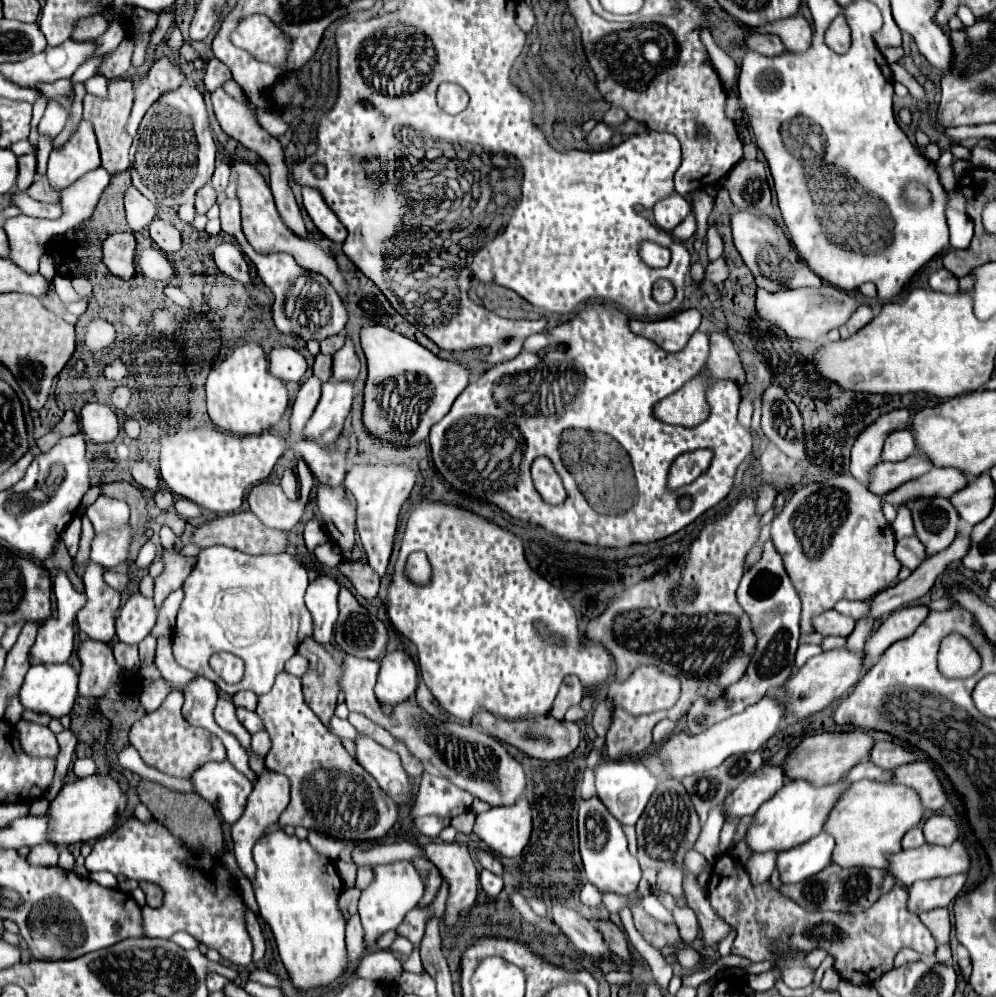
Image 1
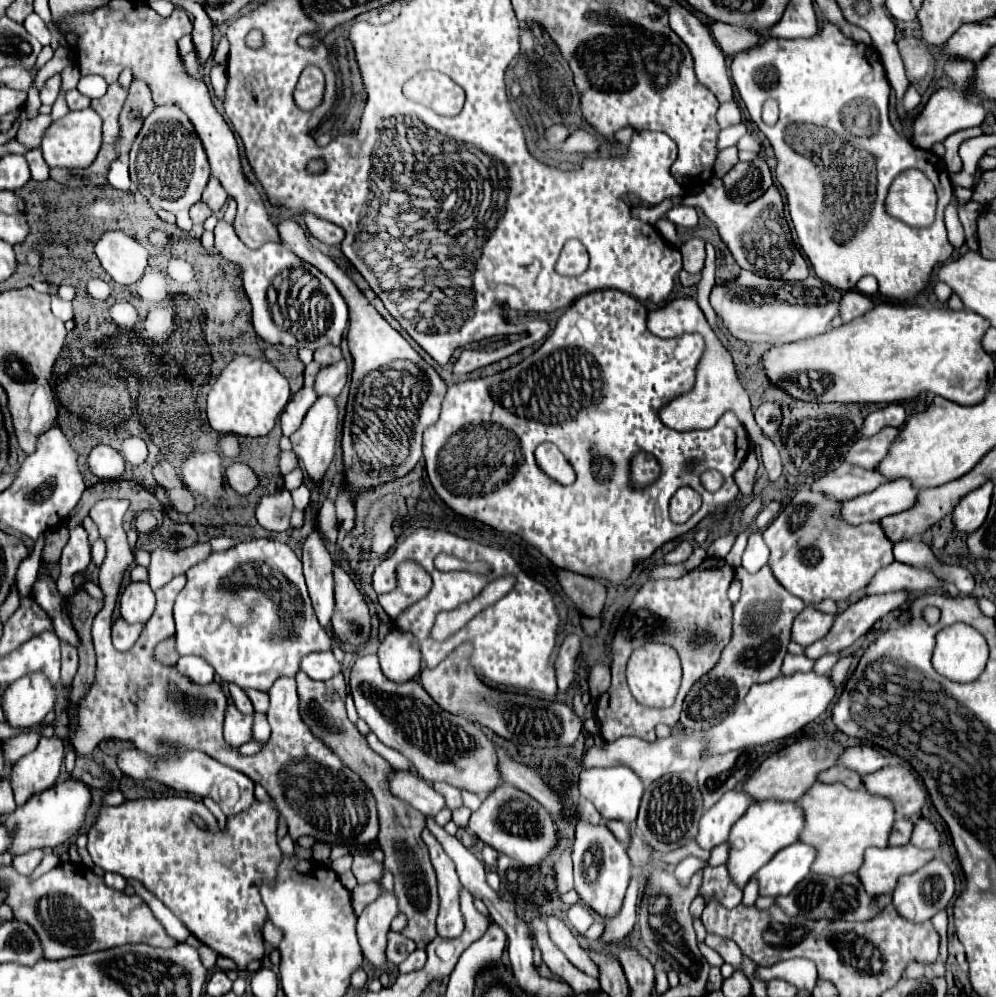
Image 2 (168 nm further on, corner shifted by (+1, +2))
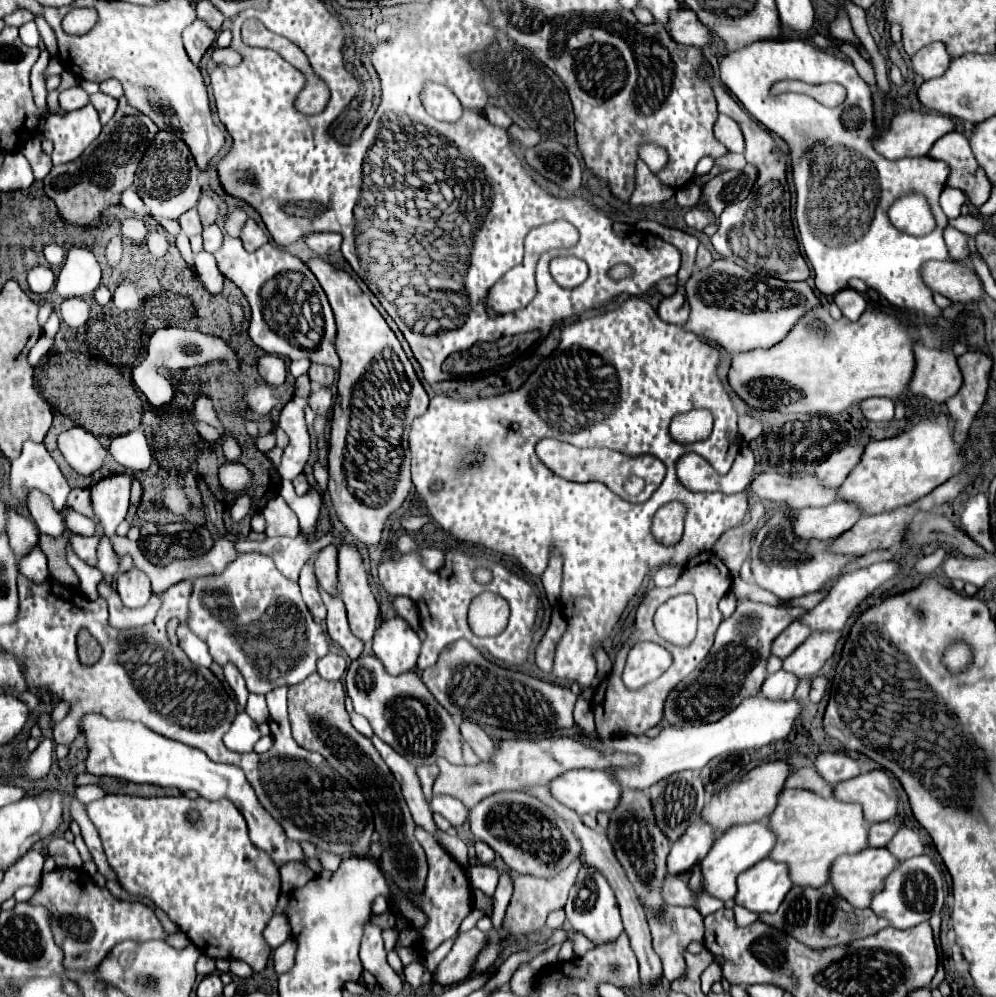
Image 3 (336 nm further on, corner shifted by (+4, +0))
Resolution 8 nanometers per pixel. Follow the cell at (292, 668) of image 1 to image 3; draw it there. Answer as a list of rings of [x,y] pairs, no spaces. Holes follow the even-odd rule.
[[[329,652],[327,656],[317,660],[317,672],[325,680],[341,680],[345,670],[347,670],[347,666],[345,666],[345,658],[341,654]]]

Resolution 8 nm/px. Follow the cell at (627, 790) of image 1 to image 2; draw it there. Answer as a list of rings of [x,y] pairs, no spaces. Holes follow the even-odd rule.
[[[612,766],[612,768],[588,768],[580,772],[578,778],[578,790],[580,796],[590,800],[596,810],[602,814],[604,820],[620,820],[620,822],[632,822],[638,814],[640,798],[644,792],[642,780],[626,766]]]

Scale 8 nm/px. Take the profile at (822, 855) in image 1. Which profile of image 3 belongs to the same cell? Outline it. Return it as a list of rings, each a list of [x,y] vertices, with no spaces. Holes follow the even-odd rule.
[[[767,858],[739,876],[739,892],[735,902],[757,914],[775,912],[791,886],[793,882],[789,878],[787,864]]]

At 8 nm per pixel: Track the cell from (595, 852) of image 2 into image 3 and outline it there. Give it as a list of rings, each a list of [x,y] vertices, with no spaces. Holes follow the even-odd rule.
[[[583,866],[581,868],[581,874],[579,874],[577,884],[573,886],[573,890],[581,890],[583,886],[585,886],[585,892],[569,892],[569,900],[565,904],[569,924],[577,932],[591,938],[595,944],[615,940],[623,932],[623,922],[621,922],[621,914],[619,914],[619,906],[617,906],[617,898],[615,898],[613,888],[605,880],[605,876],[593,866]]]

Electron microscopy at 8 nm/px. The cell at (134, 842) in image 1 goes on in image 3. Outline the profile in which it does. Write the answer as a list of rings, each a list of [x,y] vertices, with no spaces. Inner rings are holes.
[[[107,794],[87,804],[87,816],[95,824],[107,862],[117,872],[121,886],[139,896],[147,896],[189,936],[189,940],[209,958],[243,960],[255,972],[261,972],[269,960],[271,948],[263,940],[263,928],[269,924],[279,900],[279,866],[271,856],[257,848],[245,824],[243,814],[229,802],[211,802],[205,798],[139,798]],[[199,810],[199,822],[191,824],[185,814]]]

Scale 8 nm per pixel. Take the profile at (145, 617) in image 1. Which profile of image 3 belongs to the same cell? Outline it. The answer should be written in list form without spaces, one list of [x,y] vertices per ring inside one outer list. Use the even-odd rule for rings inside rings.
[[[137,568],[117,576],[117,592],[127,608],[141,608],[151,596],[151,584]]]

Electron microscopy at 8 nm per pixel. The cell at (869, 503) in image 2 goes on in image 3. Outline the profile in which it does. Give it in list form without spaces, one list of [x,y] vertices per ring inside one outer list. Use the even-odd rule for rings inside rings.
[[[835,502],[823,508],[803,508],[795,512],[795,534],[801,538],[837,538],[851,530],[863,510],[855,502]]]

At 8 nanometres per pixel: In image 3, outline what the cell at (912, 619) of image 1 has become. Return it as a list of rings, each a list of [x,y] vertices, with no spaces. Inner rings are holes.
[[[817,676],[817,678],[813,678],[813,682],[811,682],[811,702],[819,702],[821,698],[823,698],[823,694],[825,694],[825,690],[827,690],[827,678],[825,676]]]

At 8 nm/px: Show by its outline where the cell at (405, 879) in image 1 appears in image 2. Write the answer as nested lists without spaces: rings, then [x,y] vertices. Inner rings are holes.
[[[382,892],[382,896],[380,896],[376,902],[368,904],[368,906],[364,908],[364,912],[358,916],[358,924],[356,924],[358,942],[360,942],[360,946],[362,946],[364,958],[366,958],[376,970],[380,970],[382,976],[386,976],[388,980],[390,980],[390,976],[388,976],[388,960],[386,960],[386,936],[388,936],[388,932],[390,932],[390,922],[392,922],[392,918],[394,918],[398,912],[400,912],[400,910],[398,910],[398,900],[396,900],[396,896],[390,894],[390,892]]]

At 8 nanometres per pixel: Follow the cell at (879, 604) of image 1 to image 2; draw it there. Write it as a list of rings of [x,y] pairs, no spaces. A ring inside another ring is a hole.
[[[890,592],[882,596],[860,598],[858,602],[850,604],[842,614],[838,614],[828,634],[818,642],[806,646],[804,654],[812,660],[818,660],[820,656],[830,652],[842,652],[844,648],[852,646],[858,638],[862,638],[874,626],[876,620],[900,608],[906,602],[906,596],[906,592]]]

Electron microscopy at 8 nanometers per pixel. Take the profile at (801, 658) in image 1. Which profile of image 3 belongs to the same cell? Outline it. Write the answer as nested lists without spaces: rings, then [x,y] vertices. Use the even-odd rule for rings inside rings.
[[[779,670],[779,672],[767,676],[767,680],[765,680],[763,688],[761,688],[761,694],[763,696],[773,696],[773,698],[787,700],[787,698],[791,698],[795,694],[797,682],[799,682],[799,678],[795,674]]]

